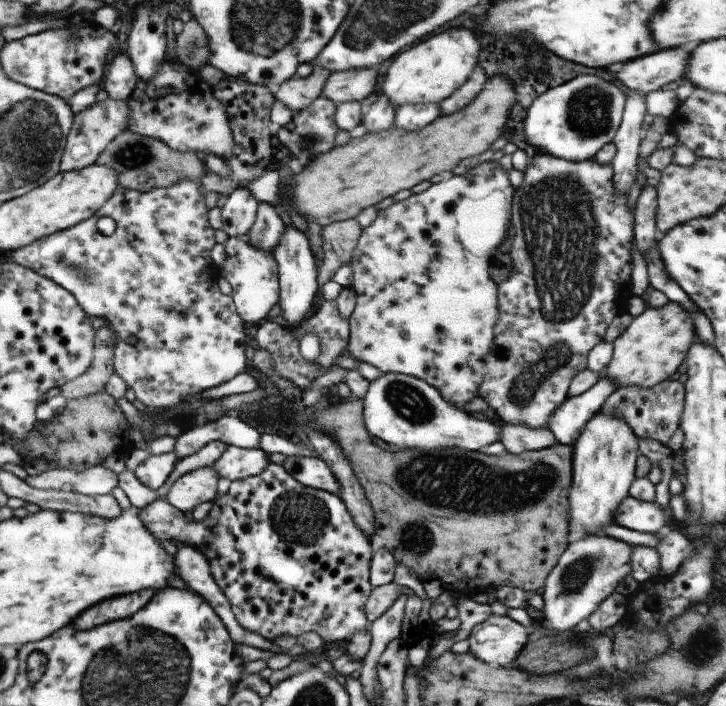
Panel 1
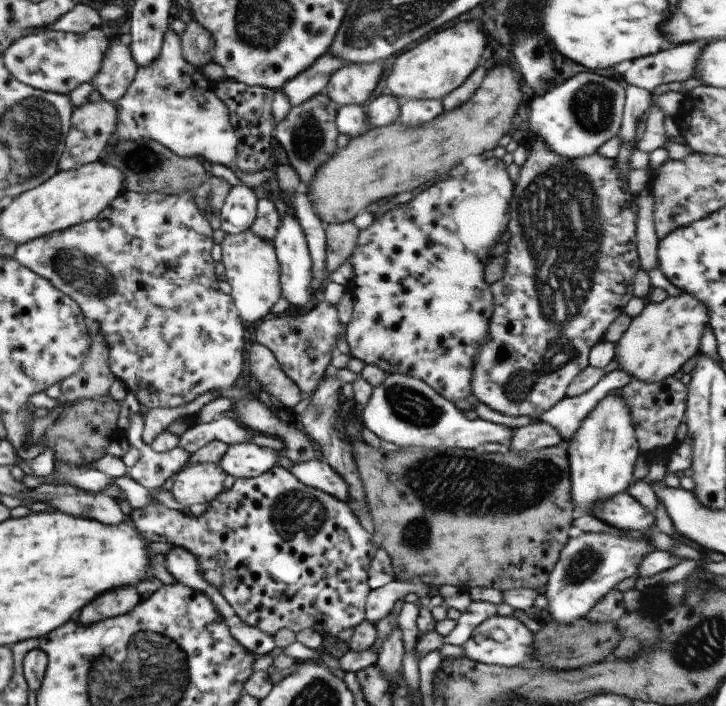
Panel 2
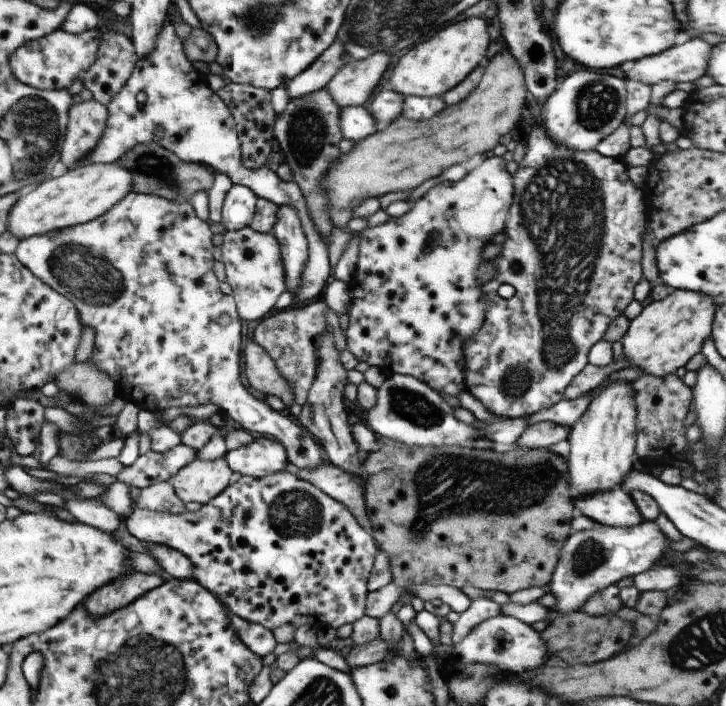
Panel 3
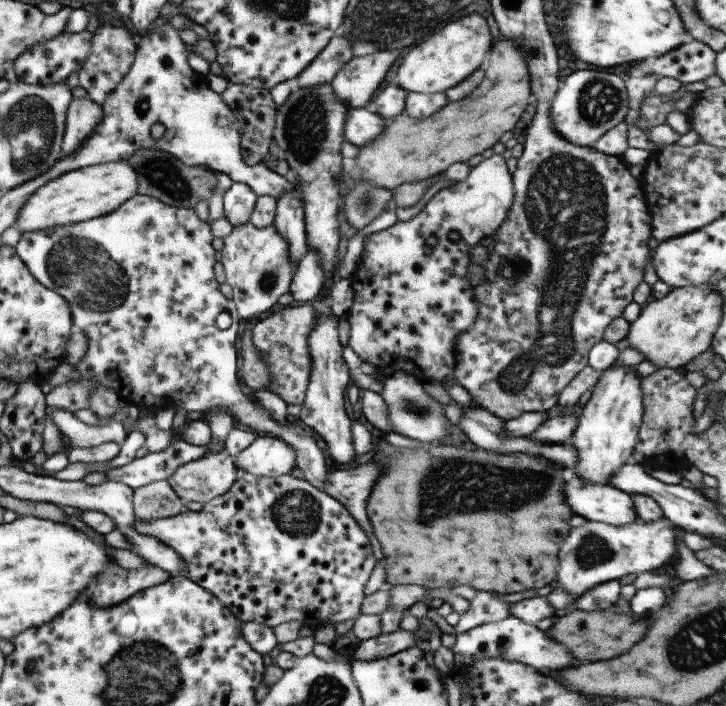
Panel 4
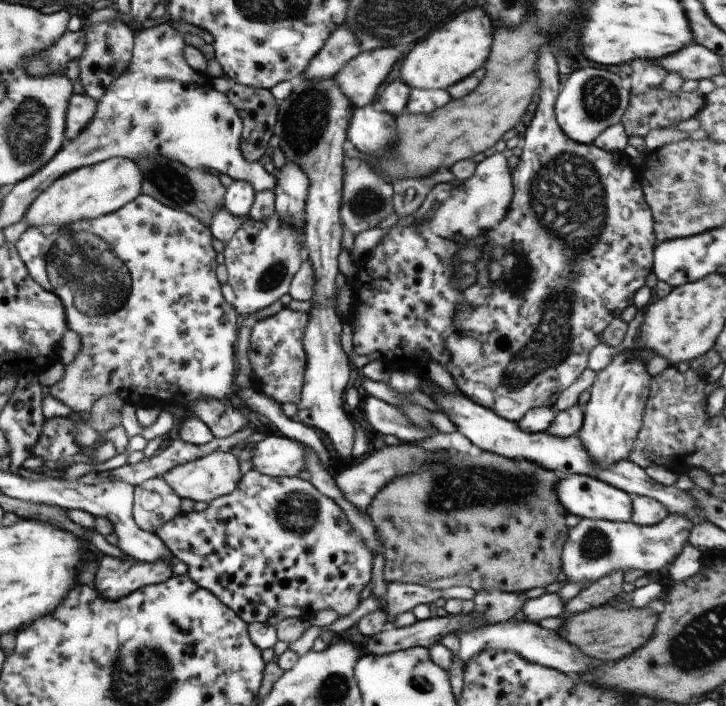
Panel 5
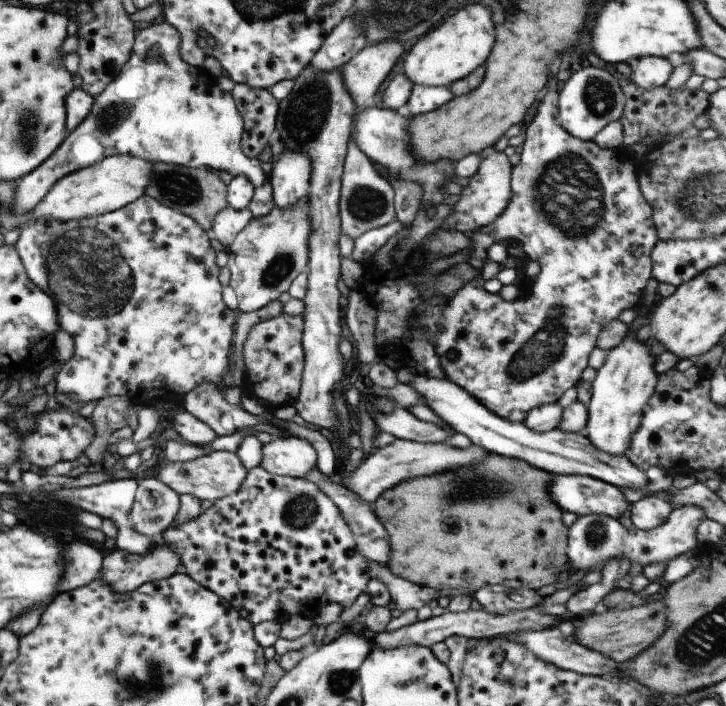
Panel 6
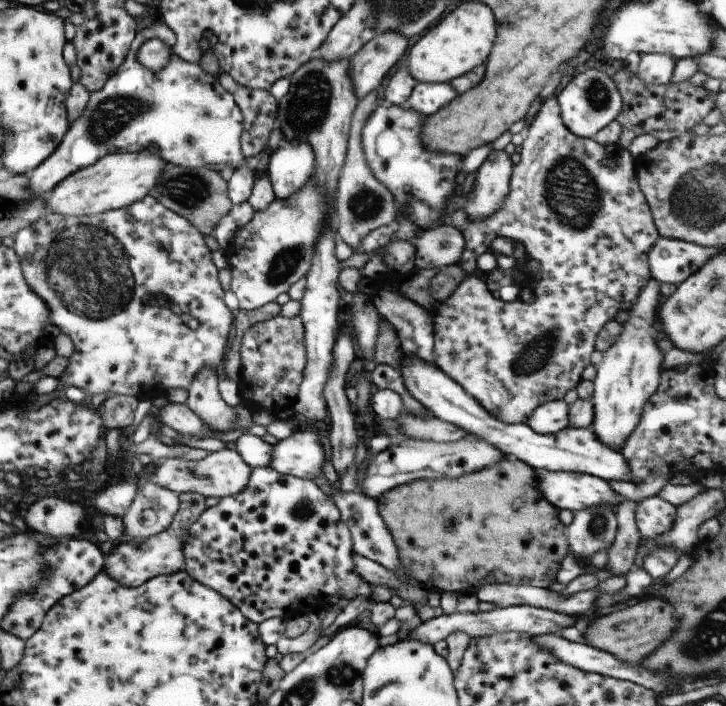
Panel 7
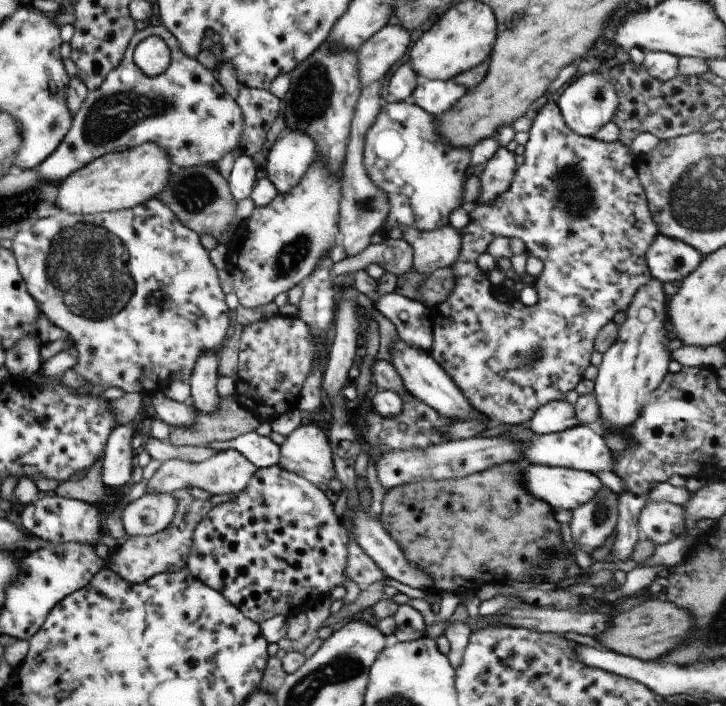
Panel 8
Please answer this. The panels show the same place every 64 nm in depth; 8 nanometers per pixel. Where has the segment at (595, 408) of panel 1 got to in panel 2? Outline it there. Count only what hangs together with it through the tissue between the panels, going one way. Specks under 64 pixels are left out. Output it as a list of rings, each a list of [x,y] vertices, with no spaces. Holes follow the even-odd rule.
[[[615,369],[605,373],[588,391],[581,393],[574,397],[563,397],[559,399],[554,405],[551,405],[546,411],[541,412],[536,417],[512,417],[506,414],[499,414],[495,410],[486,407],[482,402],[479,402],[472,394],[468,396],[467,400],[473,406],[472,410],[475,411],[478,419],[489,421],[495,424],[501,424],[511,428],[522,427],[526,424],[535,421],[543,421],[549,423],[558,433],[562,440],[568,441],[570,436],[577,430],[578,424],[585,418],[585,415],[605,396],[608,395],[613,389],[620,389],[626,385],[626,374],[623,369]]]

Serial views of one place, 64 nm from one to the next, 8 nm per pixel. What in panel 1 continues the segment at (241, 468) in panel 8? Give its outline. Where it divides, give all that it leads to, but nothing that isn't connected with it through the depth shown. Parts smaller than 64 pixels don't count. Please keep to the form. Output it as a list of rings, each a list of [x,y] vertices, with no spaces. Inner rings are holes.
[[[199,467],[183,473],[169,488],[165,500],[172,507],[189,515],[197,504],[211,502],[215,497],[218,474],[213,467]]]

